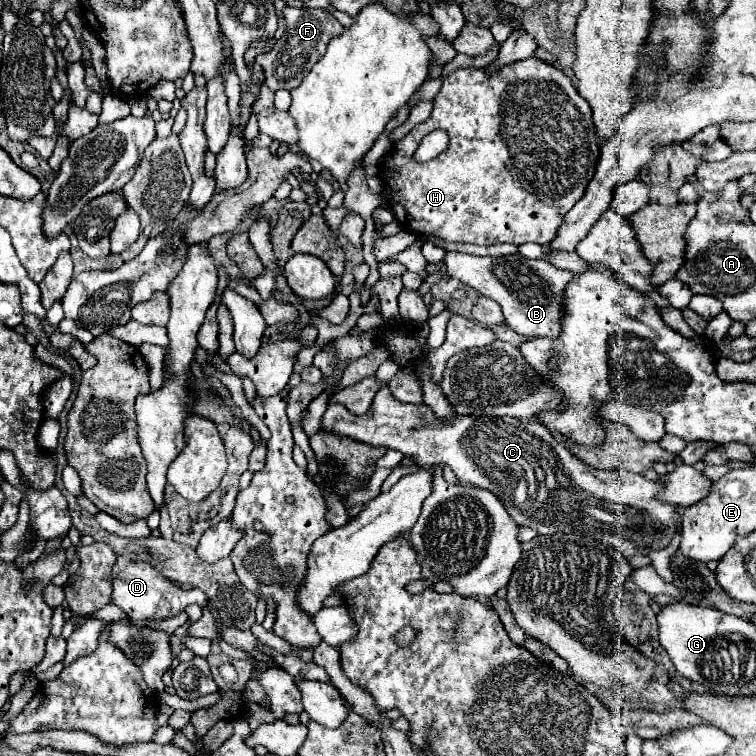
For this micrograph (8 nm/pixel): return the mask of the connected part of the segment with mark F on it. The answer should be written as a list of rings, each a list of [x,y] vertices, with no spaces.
[[[286,7],[284,9],[284,19],[286,19],[286,29],[282,37],[274,43],[272,51],[258,55],[256,61],[262,65],[264,75],[266,75],[266,85],[272,91],[278,89],[294,89],[302,83],[302,77],[310,73],[314,63],[326,53],[326,45],[330,43],[332,37],[338,37],[344,33],[344,27],[340,21],[336,21],[334,15],[320,7]]]

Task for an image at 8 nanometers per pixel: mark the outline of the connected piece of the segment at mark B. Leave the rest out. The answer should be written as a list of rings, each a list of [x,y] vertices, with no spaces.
[[[446,253],[444,265],[450,277],[460,279],[464,285],[480,291],[484,297],[494,299],[504,313],[506,323],[526,339],[530,337],[558,337],[562,295],[568,281],[574,277],[570,271],[556,269],[546,259],[530,261],[522,255],[504,257],[478,257],[468,253]]]

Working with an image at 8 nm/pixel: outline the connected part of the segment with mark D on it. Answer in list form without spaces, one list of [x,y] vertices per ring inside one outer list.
[[[118,555],[114,569],[112,569],[112,581],[114,581],[114,593],[112,593],[112,603],[118,605],[130,619],[130,623],[144,627],[148,619],[164,621],[180,611],[184,611],[186,605],[197,603],[202,609],[208,604],[208,598],[200,589],[190,589],[184,591],[180,589],[172,579],[164,577],[154,565],[148,561],[130,561],[122,555]]]

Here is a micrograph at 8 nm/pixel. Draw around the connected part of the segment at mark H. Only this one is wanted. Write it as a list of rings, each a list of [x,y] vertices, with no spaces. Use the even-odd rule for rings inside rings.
[[[532,57],[532,59],[524,59],[512,65],[506,65],[504,69],[500,69],[496,75],[492,75],[490,79],[484,75],[482,69],[474,69],[474,67],[466,67],[466,69],[458,69],[454,73],[450,73],[444,83],[440,93],[434,99],[434,109],[430,113],[430,117],[424,123],[418,123],[404,139],[400,139],[392,151],[384,157],[384,163],[388,161],[394,169],[396,175],[390,179],[388,183],[388,199],[390,199],[390,209],[396,215],[396,219],[400,221],[400,225],[408,231],[414,231],[418,235],[438,235],[444,241],[452,241],[452,243],[474,243],[474,245],[498,245],[498,243],[514,243],[514,245],[522,245],[528,241],[540,243],[540,245],[548,245],[554,235],[558,225],[562,223],[564,215],[582,199],[590,179],[594,177],[594,169],[596,169],[596,161],[598,161],[600,149],[598,149],[598,137],[596,137],[596,129],[592,123],[592,109],[588,105],[588,101],[576,91],[576,87],[572,85],[570,77],[566,77],[560,69]],[[436,129],[444,129],[450,137],[448,149],[444,153],[440,153],[436,159],[428,161],[428,163],[414,163],[412,155],[416,151],[416,147],[420,145],[422,137],[436,131]]]

